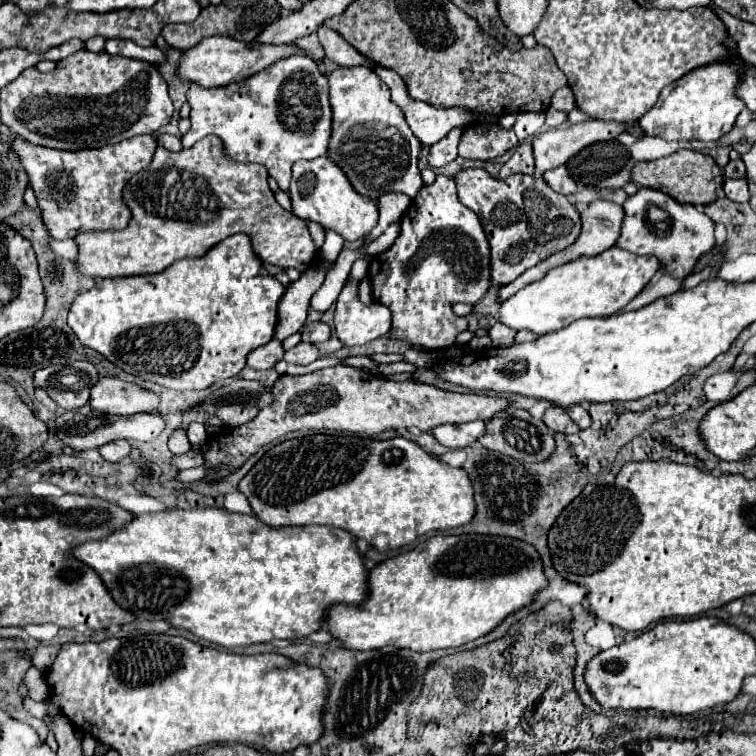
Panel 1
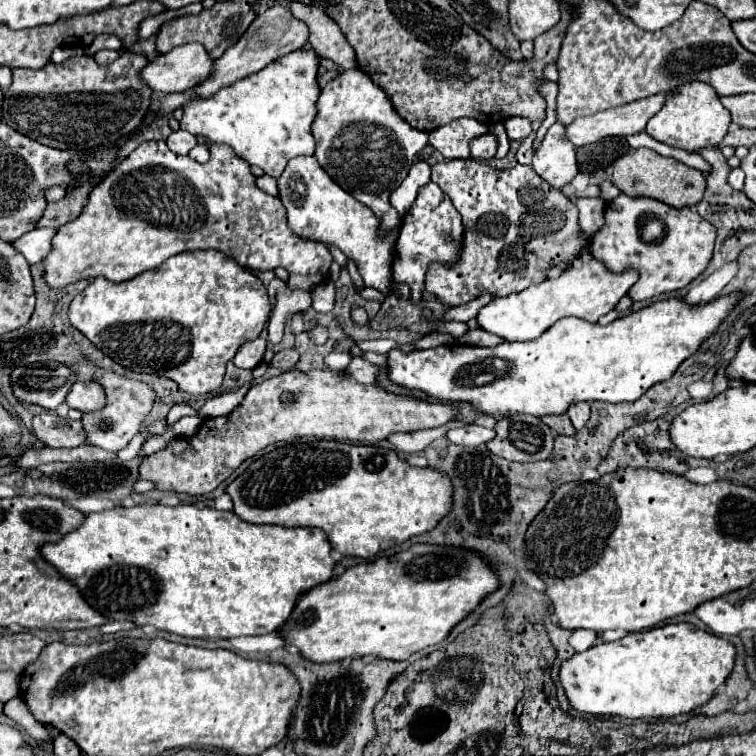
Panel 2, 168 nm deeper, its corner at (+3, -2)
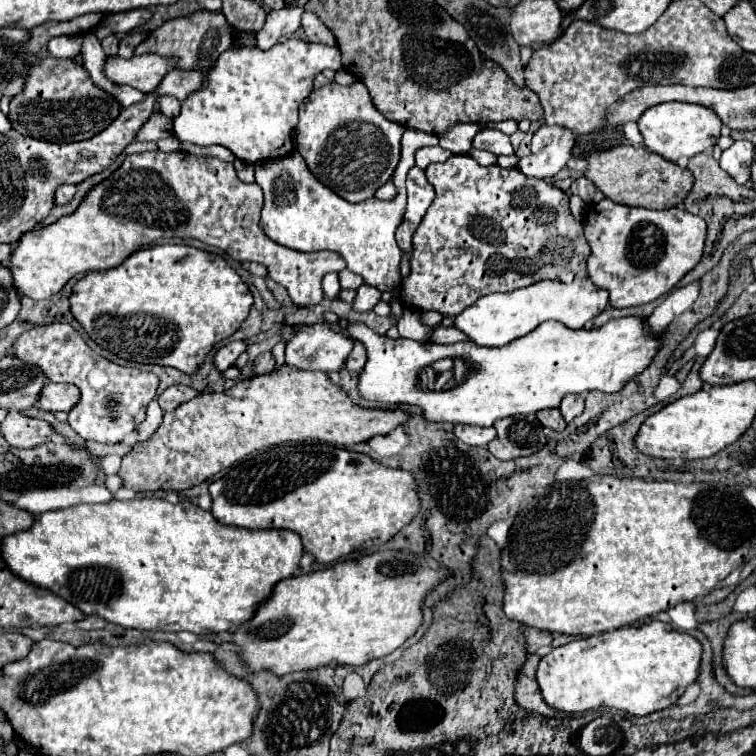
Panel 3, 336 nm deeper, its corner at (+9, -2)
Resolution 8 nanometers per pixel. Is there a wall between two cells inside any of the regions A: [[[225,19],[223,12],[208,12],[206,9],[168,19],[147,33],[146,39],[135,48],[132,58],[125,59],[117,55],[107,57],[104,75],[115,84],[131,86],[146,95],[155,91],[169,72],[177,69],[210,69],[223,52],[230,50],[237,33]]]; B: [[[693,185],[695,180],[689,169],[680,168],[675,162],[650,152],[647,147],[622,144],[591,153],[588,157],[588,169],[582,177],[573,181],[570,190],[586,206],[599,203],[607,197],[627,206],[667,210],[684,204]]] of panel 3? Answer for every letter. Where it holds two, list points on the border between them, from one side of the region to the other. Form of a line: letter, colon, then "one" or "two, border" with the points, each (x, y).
A: two, border (134, 55), (146, 52), (175, 55), (178, 58), (178, 68)
B: two, border (583, 176), (586, 176), (606, 196)

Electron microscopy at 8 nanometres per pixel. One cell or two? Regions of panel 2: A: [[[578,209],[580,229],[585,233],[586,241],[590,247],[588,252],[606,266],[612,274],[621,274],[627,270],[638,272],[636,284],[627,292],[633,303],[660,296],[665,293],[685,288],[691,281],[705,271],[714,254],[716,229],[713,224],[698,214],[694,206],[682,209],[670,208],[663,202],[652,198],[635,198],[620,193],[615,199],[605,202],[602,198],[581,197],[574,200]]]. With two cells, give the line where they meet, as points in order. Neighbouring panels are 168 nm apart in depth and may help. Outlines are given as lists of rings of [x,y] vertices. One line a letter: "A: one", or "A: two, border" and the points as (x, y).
A: two, border (606, 203), (603, 208), (604, 222), (588, 243)

